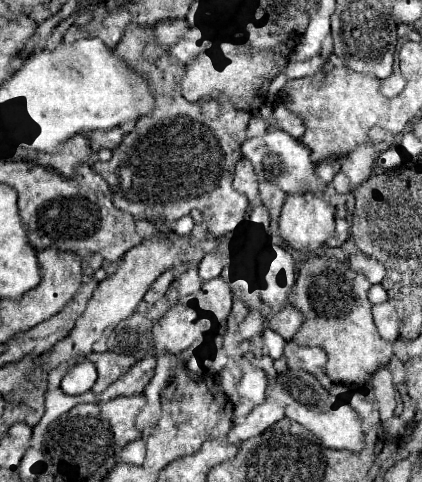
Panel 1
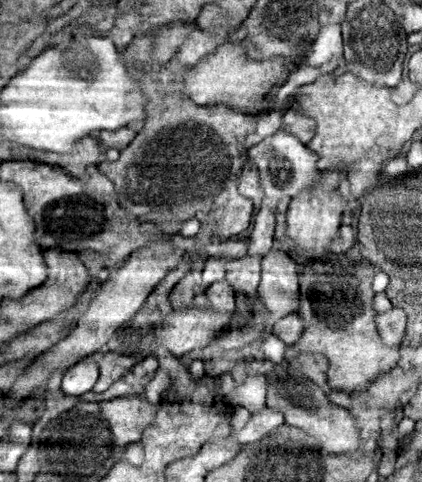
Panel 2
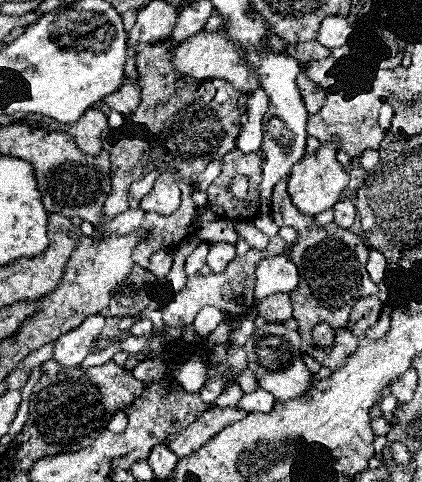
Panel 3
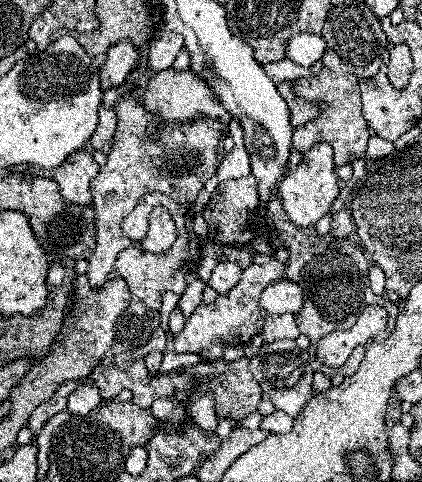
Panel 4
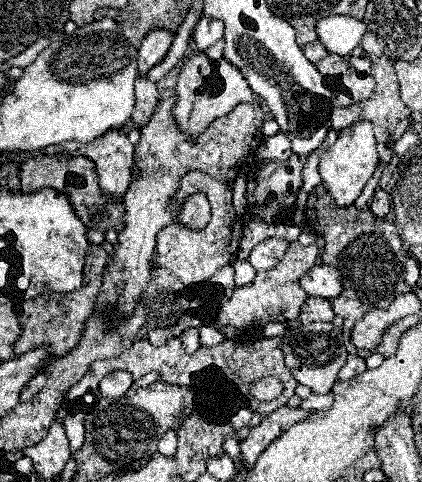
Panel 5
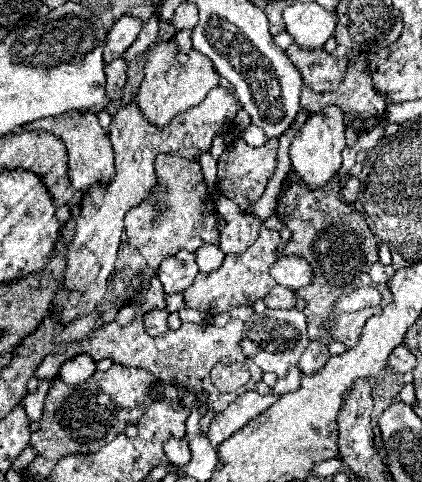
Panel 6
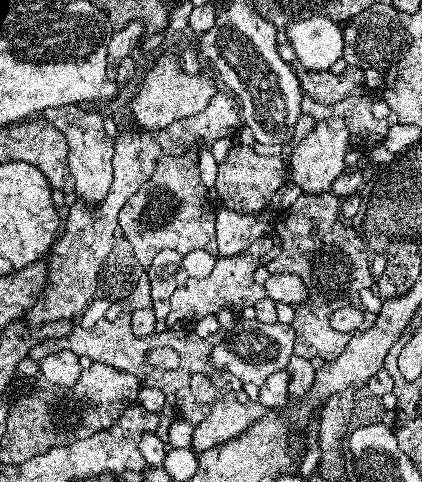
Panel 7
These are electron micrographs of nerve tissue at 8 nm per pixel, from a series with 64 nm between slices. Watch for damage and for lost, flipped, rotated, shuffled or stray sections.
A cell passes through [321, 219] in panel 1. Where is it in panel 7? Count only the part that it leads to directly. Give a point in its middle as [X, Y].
[318, 159]

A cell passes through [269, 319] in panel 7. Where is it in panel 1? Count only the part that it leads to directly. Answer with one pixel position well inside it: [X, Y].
[289, 319]

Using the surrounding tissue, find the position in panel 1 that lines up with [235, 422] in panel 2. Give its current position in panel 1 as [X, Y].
[235, 418]

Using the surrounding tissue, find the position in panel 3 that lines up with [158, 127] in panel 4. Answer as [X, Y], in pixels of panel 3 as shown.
[176, 94]

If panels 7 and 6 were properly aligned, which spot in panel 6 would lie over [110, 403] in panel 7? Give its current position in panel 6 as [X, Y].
[131, 403]

